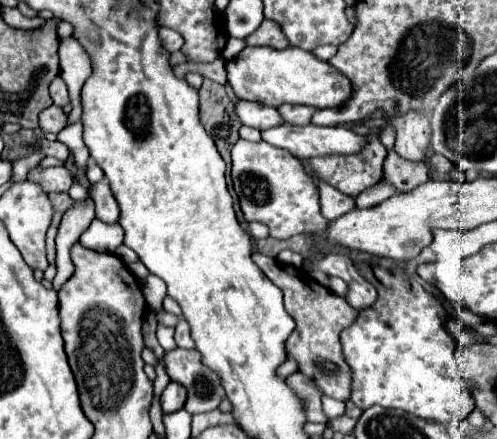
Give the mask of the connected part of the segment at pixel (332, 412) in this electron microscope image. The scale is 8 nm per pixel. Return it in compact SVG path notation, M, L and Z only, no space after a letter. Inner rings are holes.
M323 395L323 411L327 417L339 417L345 413L345 403Z

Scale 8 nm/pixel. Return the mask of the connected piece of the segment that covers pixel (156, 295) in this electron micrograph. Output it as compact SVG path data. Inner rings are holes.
M149 275L147 279L143 279L143 295L147 299L147 305L153 309L153 311L159 311L163 305L163 297L167 295L167 287L163 285L163 279L155 277L155 275Z

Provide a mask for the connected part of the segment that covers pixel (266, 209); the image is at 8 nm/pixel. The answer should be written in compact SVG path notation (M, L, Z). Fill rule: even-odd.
M239 139L231 149L231 179L245 221L259 221L269 227L275 239L289 239L305 231L319 231L327 225L319 211L319 189L303 163L291 153L265 141L249 143Z

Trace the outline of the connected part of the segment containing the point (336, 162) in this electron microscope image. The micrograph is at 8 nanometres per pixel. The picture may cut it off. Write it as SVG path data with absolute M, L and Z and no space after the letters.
M371 133L367 139L367 145L359 153L313 157L309 163L317 171L317 177L353 197L379 183L383 179L383 159L387 149L379 141L379 135Z

